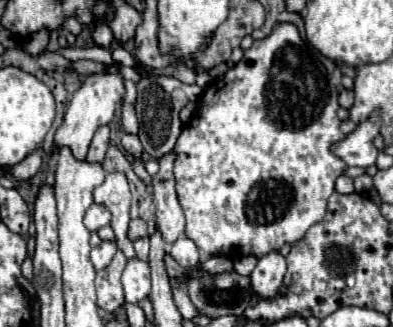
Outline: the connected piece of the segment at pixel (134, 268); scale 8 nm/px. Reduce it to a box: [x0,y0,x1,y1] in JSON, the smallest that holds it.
[121,258,151,304]

